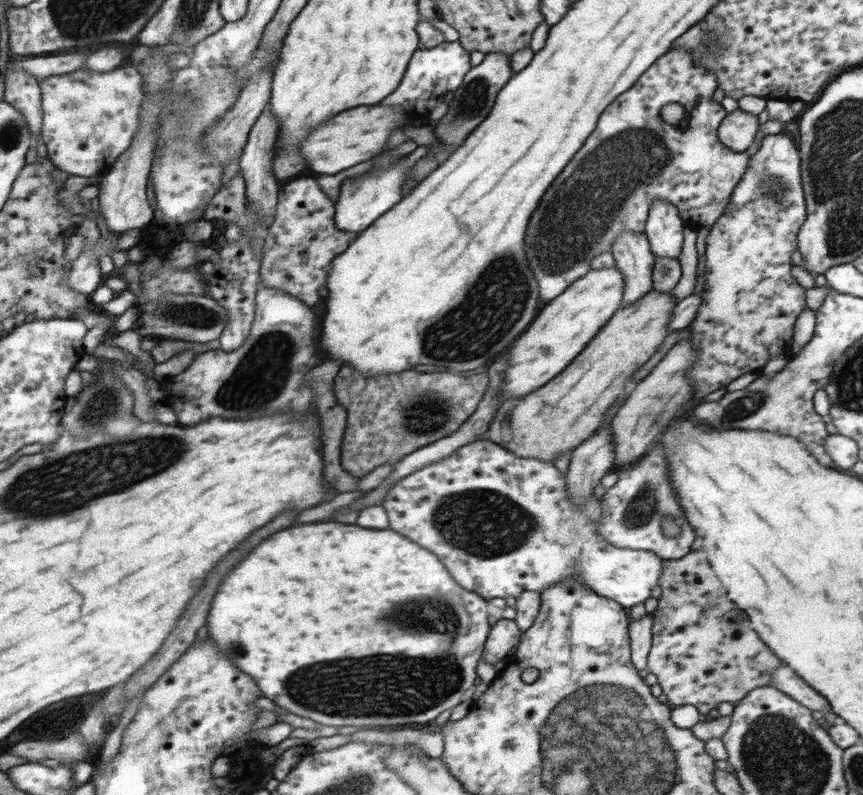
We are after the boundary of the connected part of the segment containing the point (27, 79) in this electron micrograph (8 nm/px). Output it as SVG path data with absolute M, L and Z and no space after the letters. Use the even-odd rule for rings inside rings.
M11 64L7 74L7 95L5 100L16 105L26 116L33 134L43 136L45 110L41 82L26 71L15 69Z

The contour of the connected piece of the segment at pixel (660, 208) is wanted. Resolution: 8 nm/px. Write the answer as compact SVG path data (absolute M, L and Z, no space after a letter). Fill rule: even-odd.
M664 199L655 200L651 204L644 232L656 256L679 258L685 223L680 220L680 217L679 210Z

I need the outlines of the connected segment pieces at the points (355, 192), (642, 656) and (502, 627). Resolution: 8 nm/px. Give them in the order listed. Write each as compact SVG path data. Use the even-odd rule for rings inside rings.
M420 146L412 154L400 158L399 162L393 164L390 170L385 170L385 172L370 172L368 178L362 178L362 180L347 178L342 183L337 201L337 215L335 219L339 227L348 232L358 232L361 234L365 230L368 230L381 216L390 212L395 204L398 204L402 200L402 182L406 178L406 172L426 152L428 152L428 148Z
M652 613L631 622L631 660L640 670L648 668L650 650L654 646L654 626Z
M514 619L498 620L490 630L490 638L484 642L482 660L495 665L500 660L508 659L512 647L520 642L521 634Z

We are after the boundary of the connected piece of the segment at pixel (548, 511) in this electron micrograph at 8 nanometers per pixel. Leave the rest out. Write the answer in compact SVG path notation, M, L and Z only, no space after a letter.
M480 439L466 444L463 448L456 450L454 455L441 458L438 462L433 462L405 476L392 487L383 505L389 512L390 520L392 520L391 529L394 532L400 532L400 534L408 536L410 540L416 540L416 544L424 544L424 548L432 548L432 552L436 552L436 556L440 556L440 560L450 570L451 576L460 585L463 585L464 590L477 592L478 595L483 596L486 600L506 598L508 596L517 598L517 596L523 595L525 591L536 592L540 595L551 584L560 583L561 580L568 577L578 577L587 587L591 588L592 592L608 597L610 600L615 600L618 604L624 605L624 608L631 609L633 606L642 604L644 600L650 598L650 590L658 584L658 578L661 578L664 571L664 558L656 556L655 552L618 548L599 536L599 520L603 519L602 497L598 498L593 493L585 504L575 504L575 502L571 501L570 492L567 491L566 476L564 477L552 462L516 456L490 439Z

